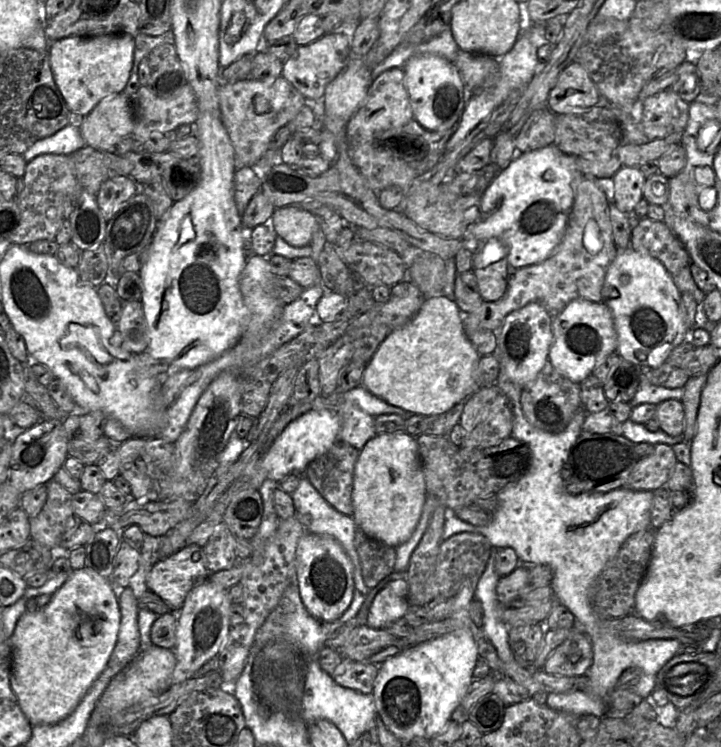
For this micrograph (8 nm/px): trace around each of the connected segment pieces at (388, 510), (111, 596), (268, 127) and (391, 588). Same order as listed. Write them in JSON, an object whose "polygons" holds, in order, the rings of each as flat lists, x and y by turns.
{"polygons":[[[407,432,376,434,360,450,353,476,352,518,367,536,395,548,403,544,415,531,426,499,416,437]],[[85,566,80,569,73,570,64,584,52,595,51,600,41,610,33,613,26,611,23,613,16,623,13,634,9,639,11,647,10,684,21,710,32,726,56,724,74,711,93,682,105,669,117,642,120,620,121,613,119,603,117,596,114,593,111,578,102,577,92,568]],[[284,77,259,81,248,78,235,83,221,83,219,103,223,124,229,134,238,167,253,167,269,148,276,131,287,125,308,103]],[[408,580,389,581,375,596,365,625,385,629,392,622,402,618,408,607]]]}

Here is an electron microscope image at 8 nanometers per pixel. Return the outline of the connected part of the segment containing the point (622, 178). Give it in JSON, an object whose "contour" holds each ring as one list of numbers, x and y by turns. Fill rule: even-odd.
{"contour":[[623,167,617,171,614,180,614,204,624,212,633,211,637,203,643,198,645,176,639,167]]}

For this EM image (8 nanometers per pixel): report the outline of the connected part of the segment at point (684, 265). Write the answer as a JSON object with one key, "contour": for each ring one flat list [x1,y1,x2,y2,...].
{"contour":[[647,217,641,219,632,228,629,247,659,260,673,277,679,292,690,293,697,306,702,306,705,293,692,278,689,255,664,222,653,221]]}

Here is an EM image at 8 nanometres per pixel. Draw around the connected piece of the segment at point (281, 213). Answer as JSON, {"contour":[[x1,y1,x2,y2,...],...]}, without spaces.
{"contour":[[298,204,278,207,271,218,276,234,295,247,310,245,313,233,321,226,321,220]]}

